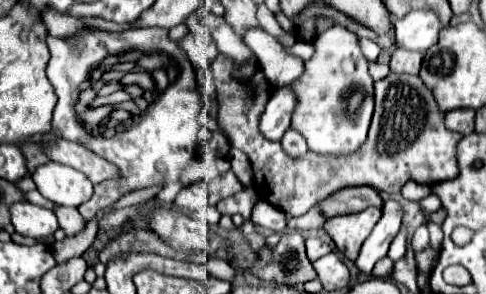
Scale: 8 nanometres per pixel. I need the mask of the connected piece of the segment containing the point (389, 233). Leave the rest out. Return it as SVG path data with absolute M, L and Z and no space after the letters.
M391 199L385 201L383 217L379 219L379 223L371 231L371 235L365 239L361 253L355 261L359 271L363 271L365 275L371 275L373 265L387 255L393 237L399 233L401 215L403 215L403 211L401 211L401 205L397 201L391 201Z

